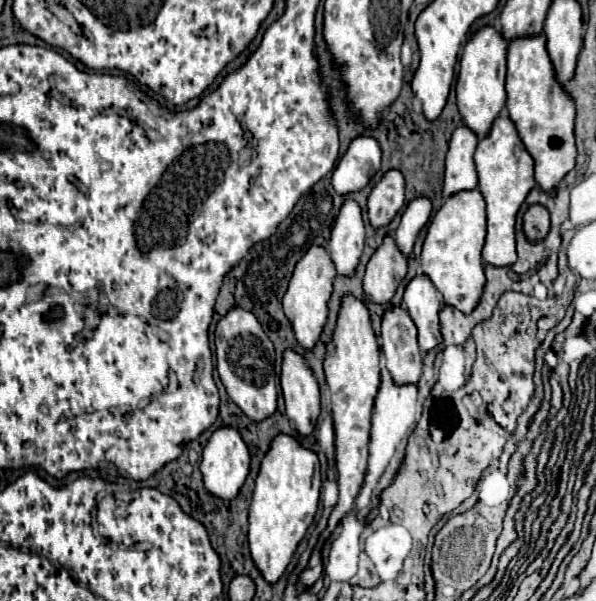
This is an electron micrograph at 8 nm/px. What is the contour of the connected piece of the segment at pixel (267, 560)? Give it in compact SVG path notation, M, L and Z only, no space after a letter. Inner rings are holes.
M279 434L273 440L269 452L265 454L265 458L261 462L261 470L259 470L259 476L255 480L255 492L253 492L253 502L251 502L251 510L249 510L251 558L253 558L255 566L259 568L261 576L269 584L277 584L277 580L283 576L283 572L287 570L301 538L305 536L309 524L313 522L313 516L315 516L317 504L319 504L319 490L321 490L321 470L319 470L319 460L317 460L315 452L303 448L293 436Z

